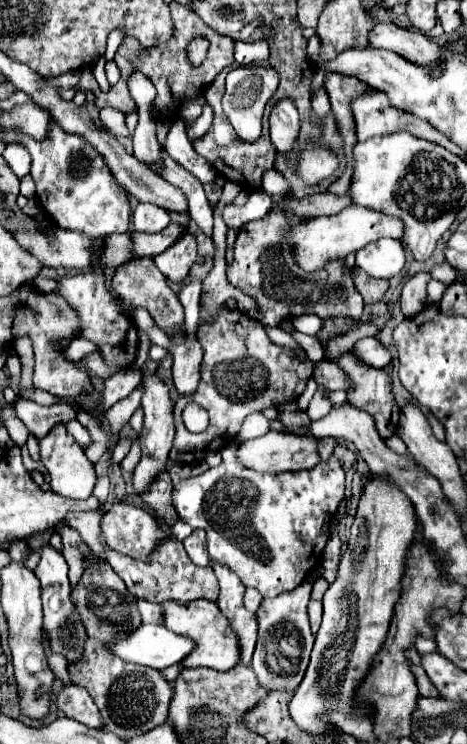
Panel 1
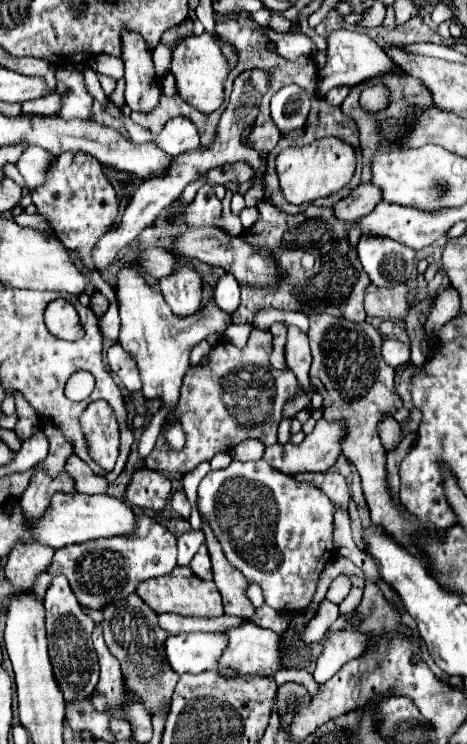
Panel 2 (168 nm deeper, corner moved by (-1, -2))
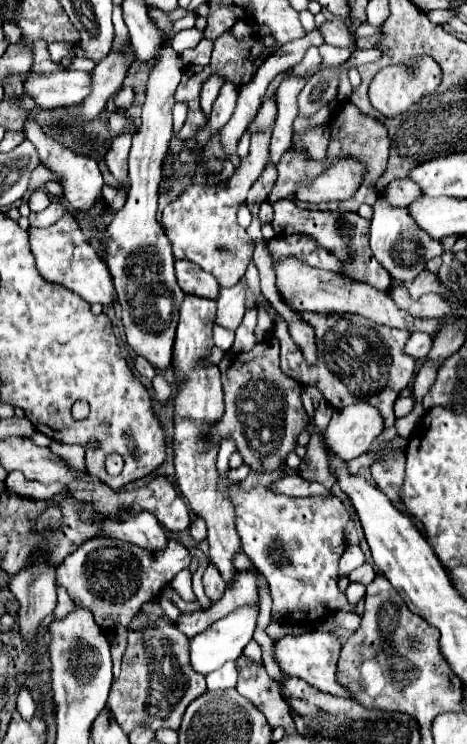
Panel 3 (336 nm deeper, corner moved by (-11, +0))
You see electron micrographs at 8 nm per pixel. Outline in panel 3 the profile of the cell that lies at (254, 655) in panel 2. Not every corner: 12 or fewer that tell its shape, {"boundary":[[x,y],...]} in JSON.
{"boundary":[[314,630],[274,642],[284,674],[350,696],[336,678],[340,640]]}

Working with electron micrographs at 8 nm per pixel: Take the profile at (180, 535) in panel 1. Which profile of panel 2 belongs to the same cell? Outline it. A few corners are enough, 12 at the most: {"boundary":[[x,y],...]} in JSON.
{"boundary":[[202,530],[178,536],[178,564],[190,564],[204,544]]}

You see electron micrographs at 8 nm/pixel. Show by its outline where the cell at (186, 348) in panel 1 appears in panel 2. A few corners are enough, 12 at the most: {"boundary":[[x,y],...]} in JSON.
{"boundary":[[206,340],[190,350],[190,366],[198,364],[210,350]]}

